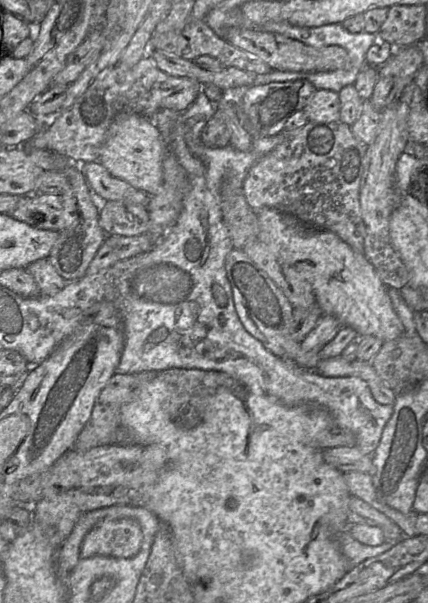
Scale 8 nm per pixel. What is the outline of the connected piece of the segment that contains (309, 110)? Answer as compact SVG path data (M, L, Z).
M316 90L303 108L308 122L332 123L339 122L339 93L330 90Z

